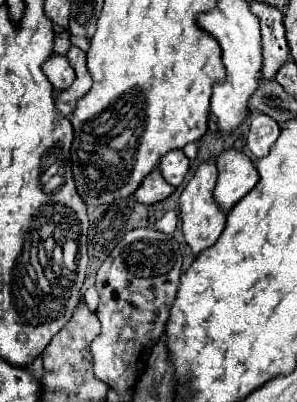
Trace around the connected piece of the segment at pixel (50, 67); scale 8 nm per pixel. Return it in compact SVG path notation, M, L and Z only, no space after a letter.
M52 55L46 63L44 63L44 75L48 77L48 81L52 83L52 87L56 91L66 89L72 81L74 81L74 69L70 67L68 59L64 55Z

